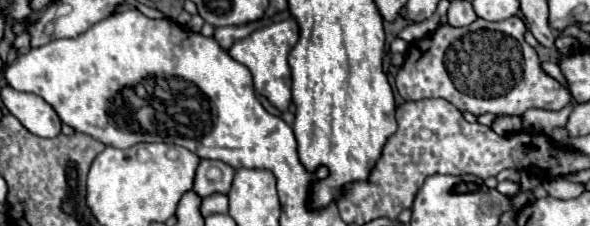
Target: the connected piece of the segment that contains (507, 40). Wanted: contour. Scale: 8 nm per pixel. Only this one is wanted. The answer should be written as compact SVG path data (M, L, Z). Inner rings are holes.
M511 16L511 18L507 18L507 20L503 20L503 22L487 22L487 20L481 20L481 18L477 18L471 26L465 26L465 28L453 28L453 26L439 26L433 34L429 34L427 38L423 38L423 40L417 40L417 42L413 42L413 44L409 44L409 48L407 48L407 58L405 58L405 64L401 66L401 70L399 70L399 74L397 74L397 78L395 78L395 86L397 86L397 92L401 94L401 98L403 100L423 100L423 98L445 98L447 102L451 102L453 106L457 106L461 112L471 112L471 114L475 114L475 116L481 116L481 114L487 114L487 112L491 112L491 114L495 114L495 116L521 116L525 110L531 110L531 108L541 108L541 110L553 110L553 112L557 112L557 110L561 110L561 108L565 108L565 106L569 106L571 102L573 102L573 96L571 96L571 92L561 84L561 82L557 82L557 80L553 80L553 78L549 78L543 70L541 70L541 66L539 66L539 58L537 58L537 54L535 54L535 50L525 42L525 24L523 24L523 20L521 18L517 18L517 16Z

